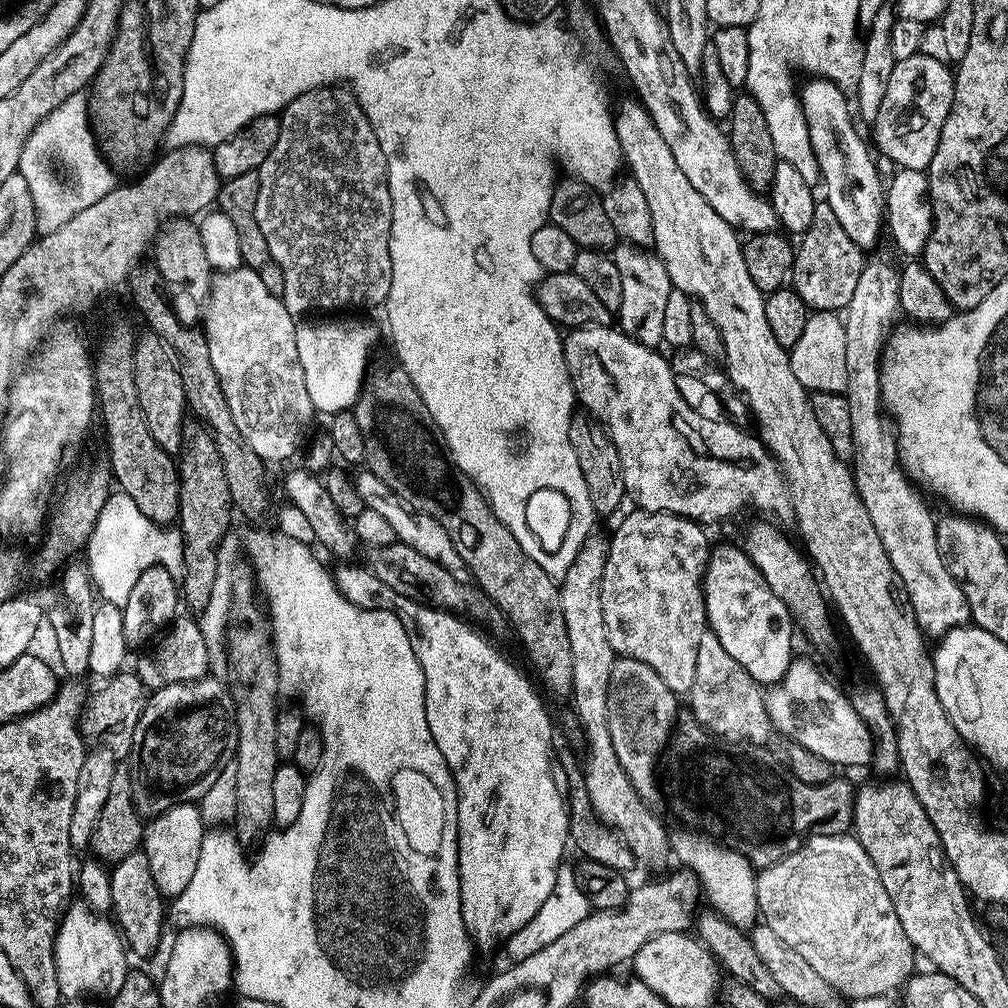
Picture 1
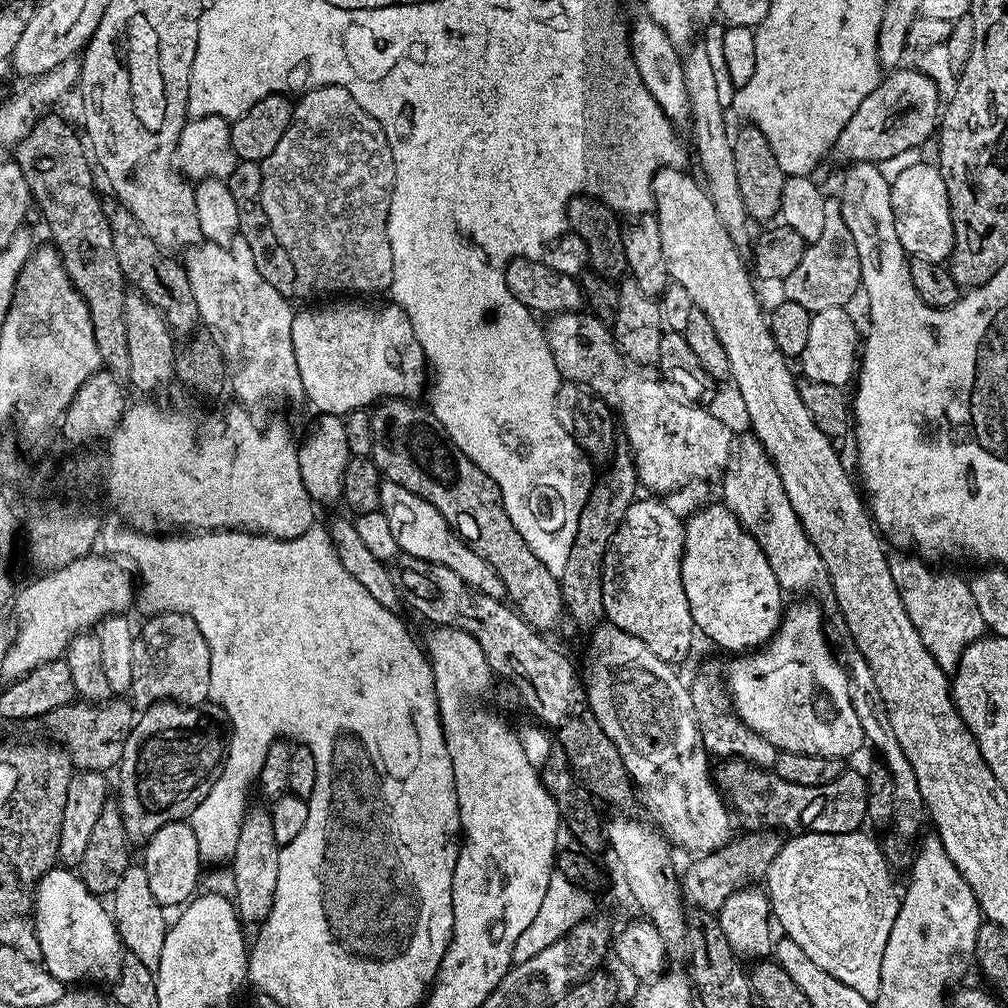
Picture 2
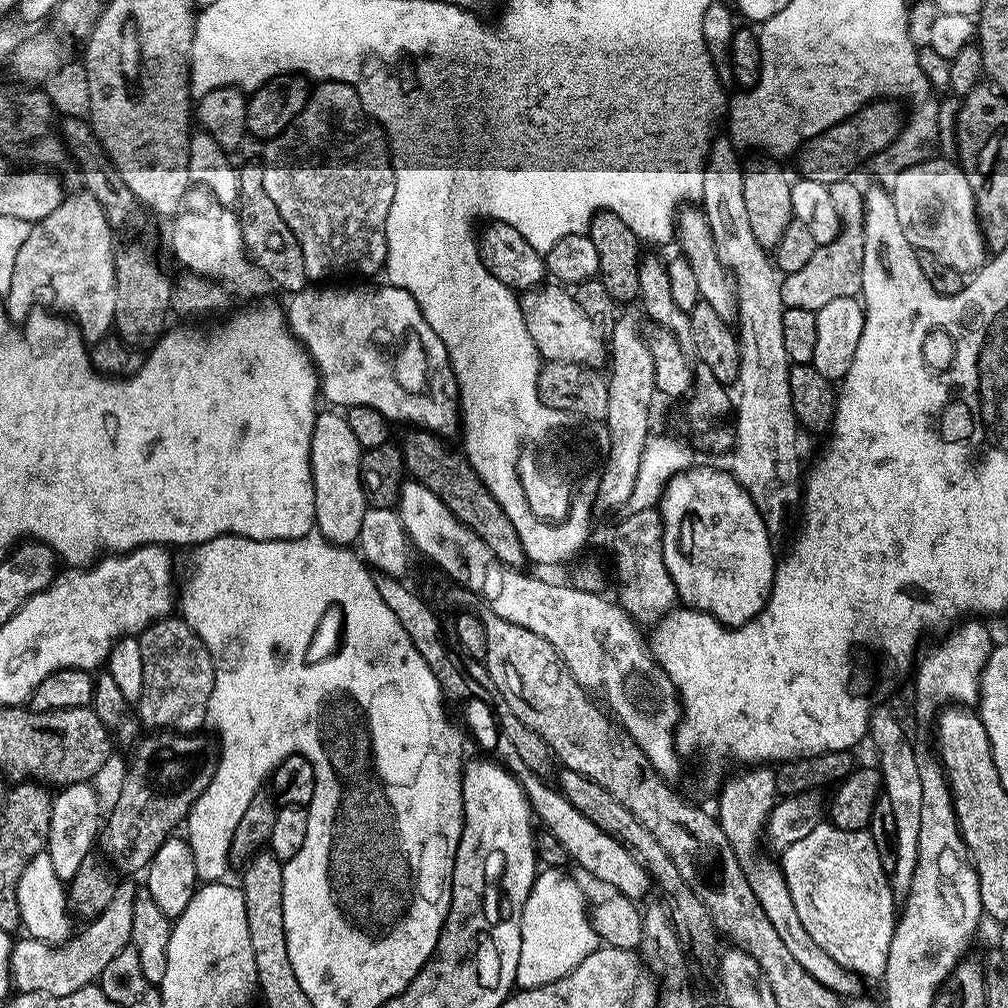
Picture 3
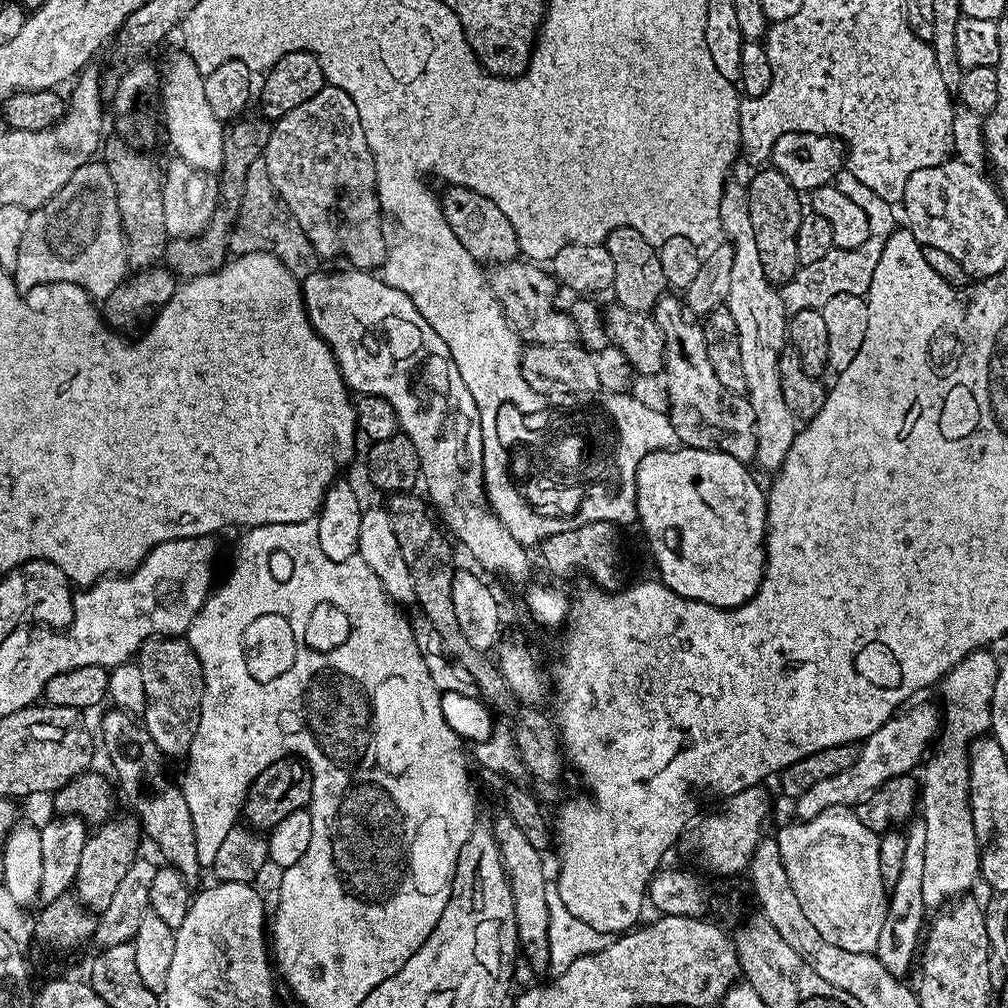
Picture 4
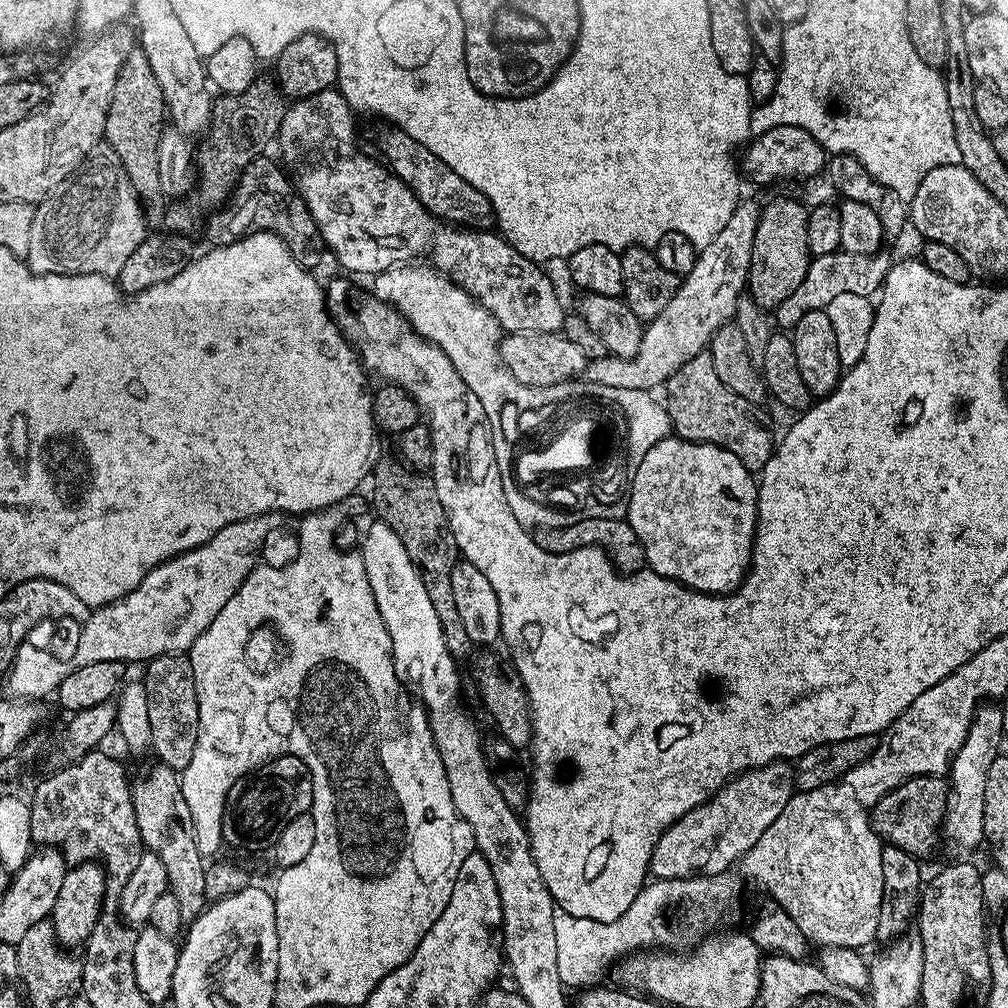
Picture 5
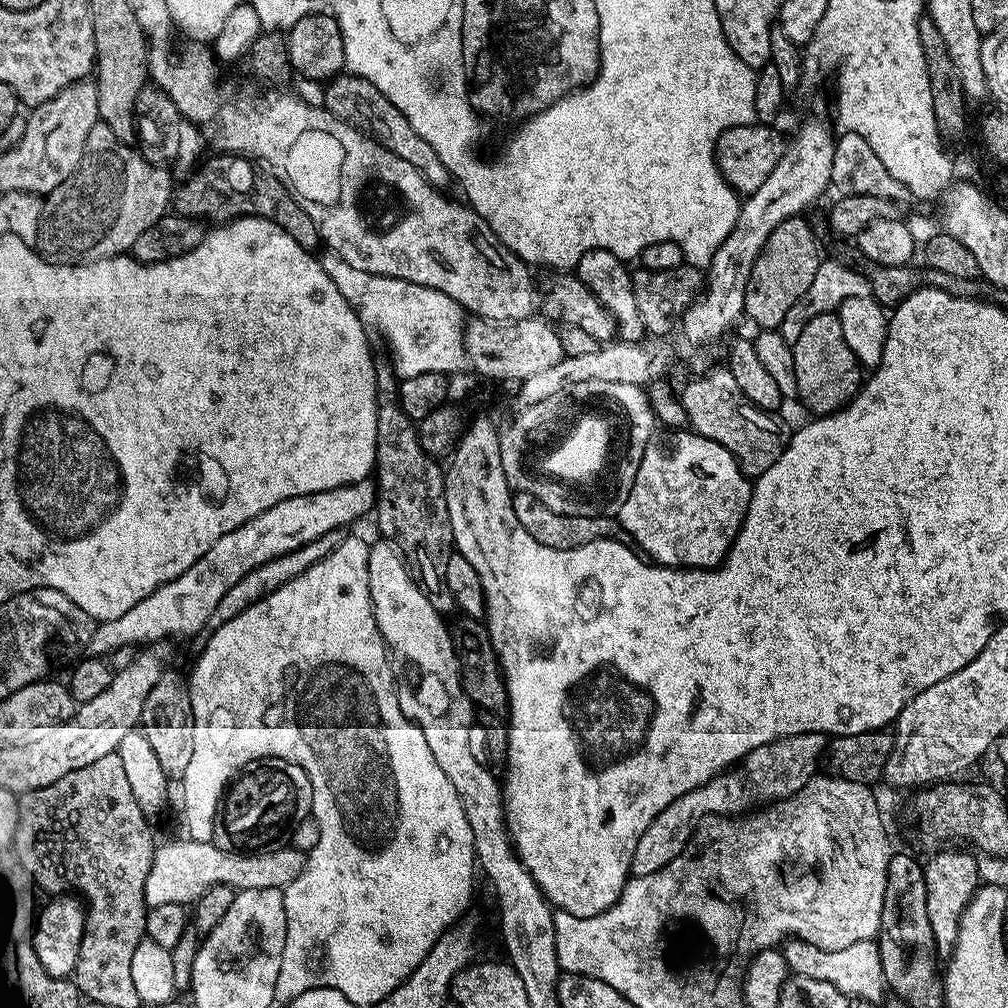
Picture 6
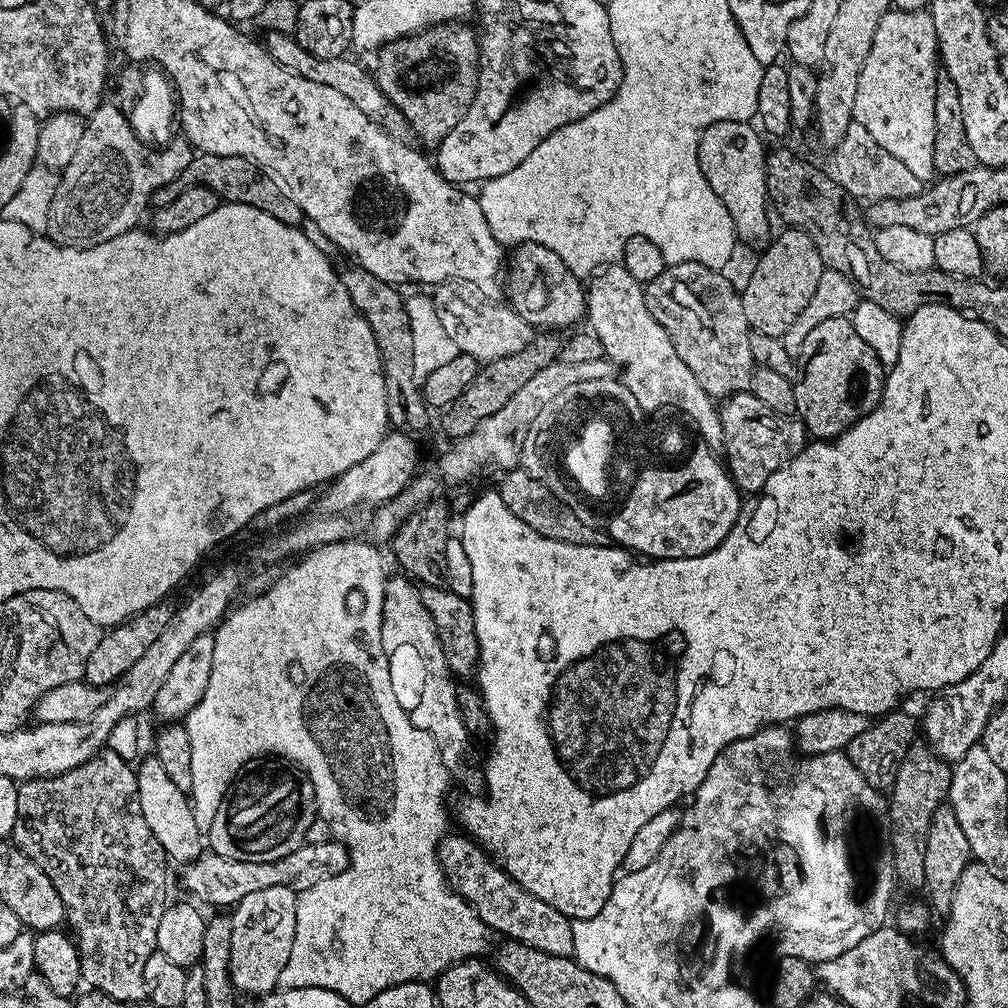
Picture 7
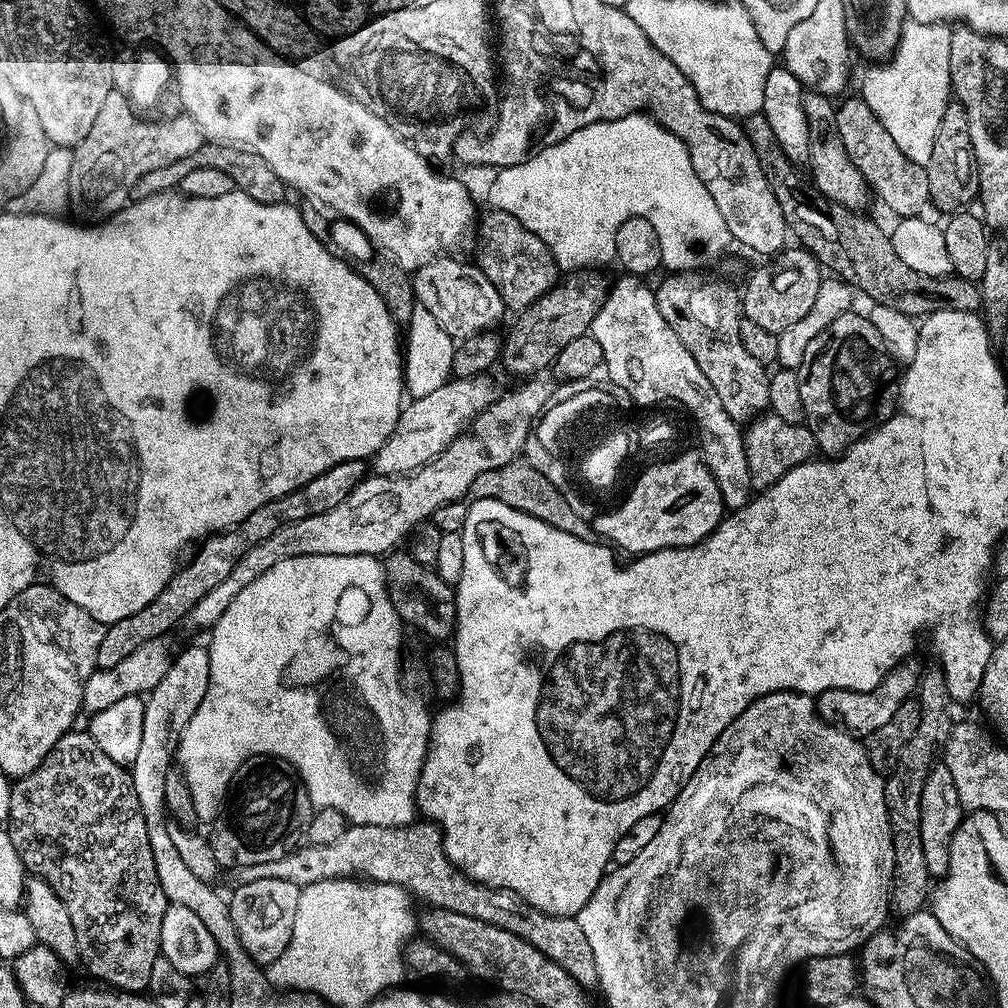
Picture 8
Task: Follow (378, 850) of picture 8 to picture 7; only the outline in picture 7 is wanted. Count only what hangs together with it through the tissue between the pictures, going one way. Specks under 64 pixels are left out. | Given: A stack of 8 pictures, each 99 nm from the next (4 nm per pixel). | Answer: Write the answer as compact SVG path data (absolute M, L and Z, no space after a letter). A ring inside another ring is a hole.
M452 830L443 836L436 847L436 855L440 857L448 885L475 910L478 918L482 918L493 933L500 935L501 932L501 937L517 940L546 954L572 956L574 934L568 916L518 886L471 836L457 832ZM333 838L317 844L306 842L298 850L286 854L286 858L278 858L274 862L238 862L234 858L201 854L185 868L188 869L184 872L184 884L190 895L197 896L192 898L201 905L217 904L220 907L217 909L224 910L239 904L242 898L246 898L246 894L255 894L270 886L286 886L297 894L305 892L310 886L318 886L318 882L329 880L346 871L348 850L339 840Z

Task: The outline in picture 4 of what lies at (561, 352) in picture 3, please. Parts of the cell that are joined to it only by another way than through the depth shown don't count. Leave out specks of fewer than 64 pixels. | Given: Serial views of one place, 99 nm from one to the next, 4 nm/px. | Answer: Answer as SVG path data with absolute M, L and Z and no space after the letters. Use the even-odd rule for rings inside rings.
M524 258L508 260L504 264L497 264L491 269L486 284L496 295L500 303L499 311L503 319L516 329L516 335L528 344L571 344L576 340L576 327L567 311L556 305L556 288L558 281L555 276L539 268L539 263L529 262Z

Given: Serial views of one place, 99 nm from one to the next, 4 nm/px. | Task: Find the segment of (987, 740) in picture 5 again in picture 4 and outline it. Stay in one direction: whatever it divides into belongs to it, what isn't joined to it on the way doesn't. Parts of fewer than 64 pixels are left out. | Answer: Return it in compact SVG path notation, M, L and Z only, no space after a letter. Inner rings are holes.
M987 647L977 648L945 673L938 685L940 696L944 699L942 727L934 751L923 765L924 780L922 776L918 788L918 808L926 822L922 898L932 910L965 895L971 889L968 887L980 876L980 847L976 841L972 802L968 795L968 765L972 745L987 737L992 730L994 682L998 678L999 669L998 656L992 650Z

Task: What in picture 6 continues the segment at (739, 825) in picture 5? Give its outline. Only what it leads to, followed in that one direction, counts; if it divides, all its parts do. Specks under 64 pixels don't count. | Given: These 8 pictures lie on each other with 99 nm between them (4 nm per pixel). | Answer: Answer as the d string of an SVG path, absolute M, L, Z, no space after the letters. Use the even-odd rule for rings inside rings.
M823 732L810 734L794 734L781 740L770 742L766 746L758 746L749 756L745 756L739 770L728 770L706 782L701 788L682 794L658 818L646 826L642 838L638 838L638 846L634 846L632 855L632 876L645 876L662 870L693 839L694 833L709 818L736 818L747 813L751 804L760 806L778 800L789 800L802 786L806 786L816 775L826 756L829 737ZM744 768L744 769L743 769ZM740 771L741 772L736 772ZM768 800L768 801L767 801ZM745 811L745 812L744 812Z

